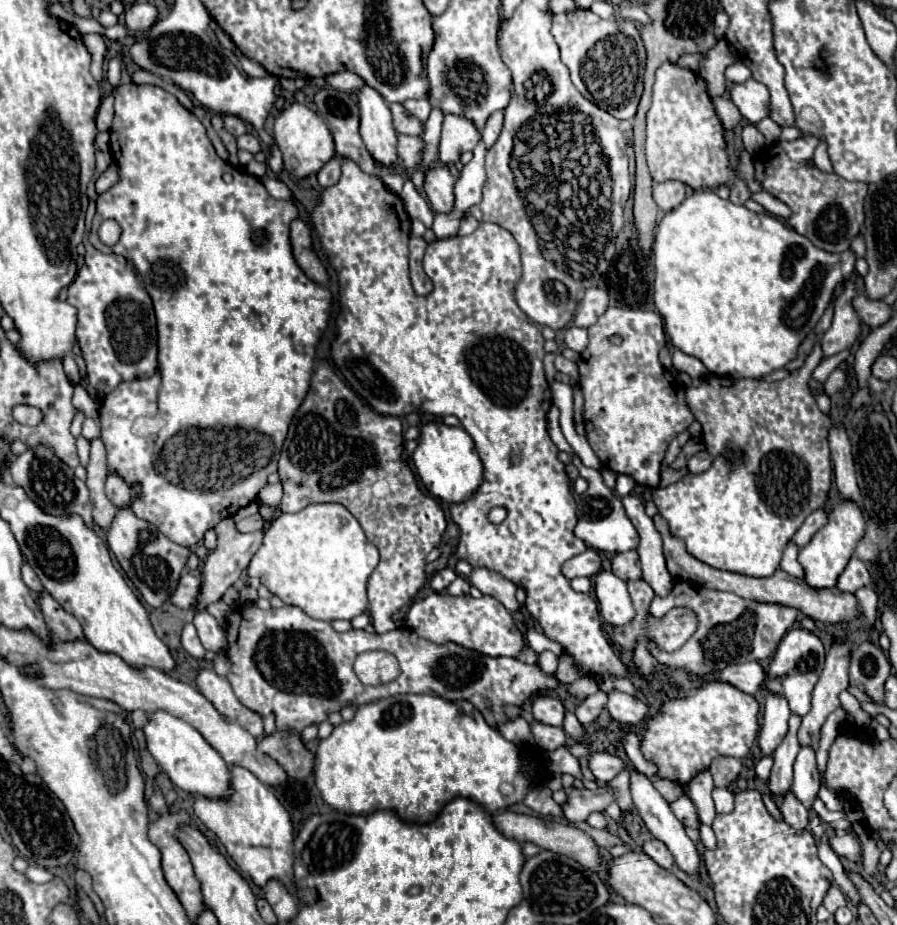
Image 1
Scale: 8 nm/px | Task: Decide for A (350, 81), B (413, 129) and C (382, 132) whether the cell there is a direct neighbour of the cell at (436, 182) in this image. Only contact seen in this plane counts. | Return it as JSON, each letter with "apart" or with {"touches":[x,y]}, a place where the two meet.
{"A":"apart","B":"apart","C":"apart"}

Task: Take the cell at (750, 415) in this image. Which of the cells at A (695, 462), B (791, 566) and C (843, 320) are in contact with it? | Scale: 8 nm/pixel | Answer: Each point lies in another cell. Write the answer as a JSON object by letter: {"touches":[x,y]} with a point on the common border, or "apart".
{"A":{"touches":[708,467]},"B":{"touches":[782,554]},"C":{"touches":[829,325]}}

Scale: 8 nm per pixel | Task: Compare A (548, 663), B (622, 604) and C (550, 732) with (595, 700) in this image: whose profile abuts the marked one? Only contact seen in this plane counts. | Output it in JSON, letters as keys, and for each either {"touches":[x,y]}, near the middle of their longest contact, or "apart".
{"A":"apart","B":"apart","C":"apart"}

